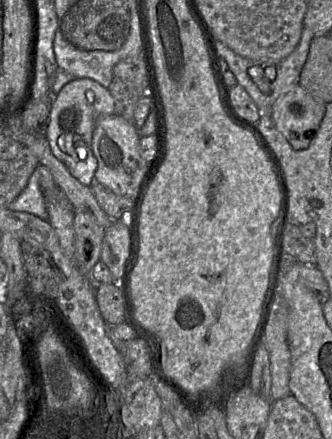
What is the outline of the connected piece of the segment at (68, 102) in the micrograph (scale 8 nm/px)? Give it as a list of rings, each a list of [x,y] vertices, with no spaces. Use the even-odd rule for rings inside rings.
[[[75,78],[53,96],[49,120],[44,128],[45,136],[52,154],[87,187],[92,185],[97,169],[97,159],[92,150],[95,121],[101,115],[112,114],[115,114],[115,102],[110,91],[89,78]]]

